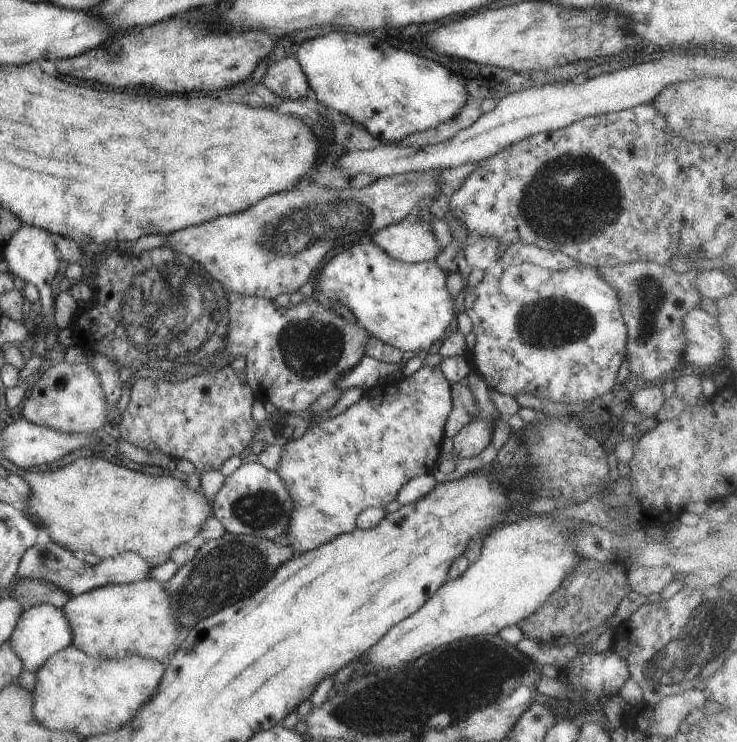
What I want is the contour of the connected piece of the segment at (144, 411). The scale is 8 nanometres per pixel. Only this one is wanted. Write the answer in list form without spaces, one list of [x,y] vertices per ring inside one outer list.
[[[228,365],[217,371],[193,375],[179,382],[150,378],[138,378],[133,382],[129,386],[127,408],[119,422],[113,424],[111,433],[148,452],[160,451],[176,462],[182,459],[189,460],[199,473],[219,471],[221,464],[227,458],[237,456],[249,444],[251,436],[256,432],[257,422],[251,417],[253,392],[247,386],[243,370],[236,372]]]

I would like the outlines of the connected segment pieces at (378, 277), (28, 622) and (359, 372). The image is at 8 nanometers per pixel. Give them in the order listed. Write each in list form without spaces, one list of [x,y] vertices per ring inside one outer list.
[[[363,239],[351,246],[345,246],[341,252],[331,257],[321,269],[318,282],[315,282],[313,286],[317,300],[325,308],[347,307],[356,318],[357,324],[363,327],[370,336],[385,344],[395,346],[406,357],[411,354],[424,354],[435,340],[442,338],[445,328],[451,322],[451,318],[455,316],[454,299],[445,288],[445,279],[448,273],[439,270],[434,259],[413,264],[404,263],[387,256],[379,246]]]
[[[45,603],[33,605],[21,612],[8,641],[11,648],[15,650],[15,654],[19,656],[23,670],[36,672],[51,654],[71,645],[71,628],[69,628],[69,622],[65,620],[65,614],[61,608]]]
[[[361,357],[347,374],[343,374],[338,382],[335,382],[335,388],[347,390],[347,388],[359,388],[363,392],[371,390],[372,387],[385,385],[387,376],[402,369],[403,362],[399,364],[385,364],[369,357]]]

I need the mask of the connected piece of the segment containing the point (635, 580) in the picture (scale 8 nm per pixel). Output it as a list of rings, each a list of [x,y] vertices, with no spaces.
[[[669,566],[638,567],[627,569],[625,576],[629,590],[647,597],[651,593],[654,595],[660,593],[674,580],[675,573]]]

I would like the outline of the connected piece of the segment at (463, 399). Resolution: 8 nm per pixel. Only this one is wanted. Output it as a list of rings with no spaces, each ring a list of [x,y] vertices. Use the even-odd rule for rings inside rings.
[[[465,382],[450,383],[451,388],[451,412],[447,415],[443,426],[444,436],[455,435],[473,416],[477,410],[473,392],[469,390]]]

